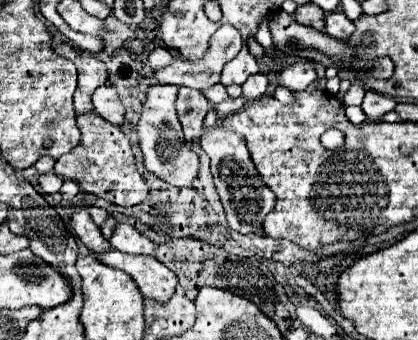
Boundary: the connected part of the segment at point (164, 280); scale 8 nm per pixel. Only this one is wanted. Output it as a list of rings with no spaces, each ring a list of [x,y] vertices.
[[[112,247],[104,253],[96,253],[96,257],[98,257],[98,261],[102,261],[114,269],[126,271],[136,281],[136,285],[144,297],[152,297],[156,301],[166,301],[178,285],[178,277],[156,257],[128,255],[128,253],[120,253]]]

